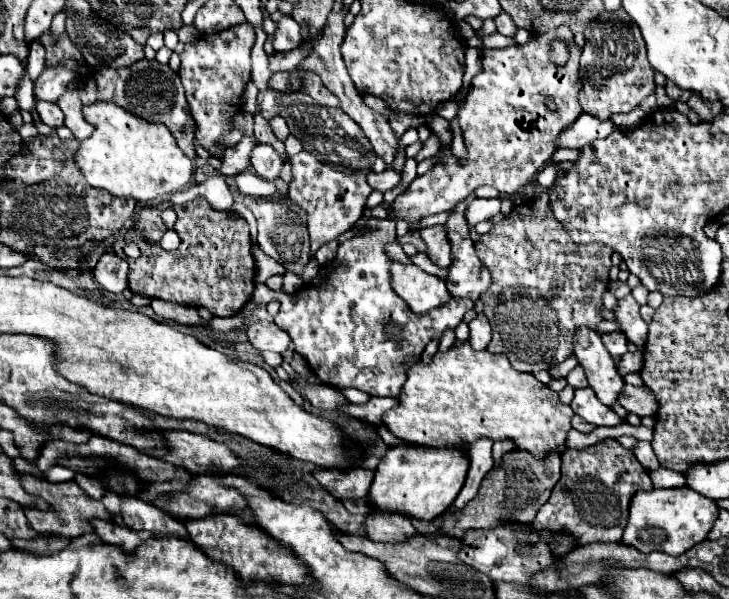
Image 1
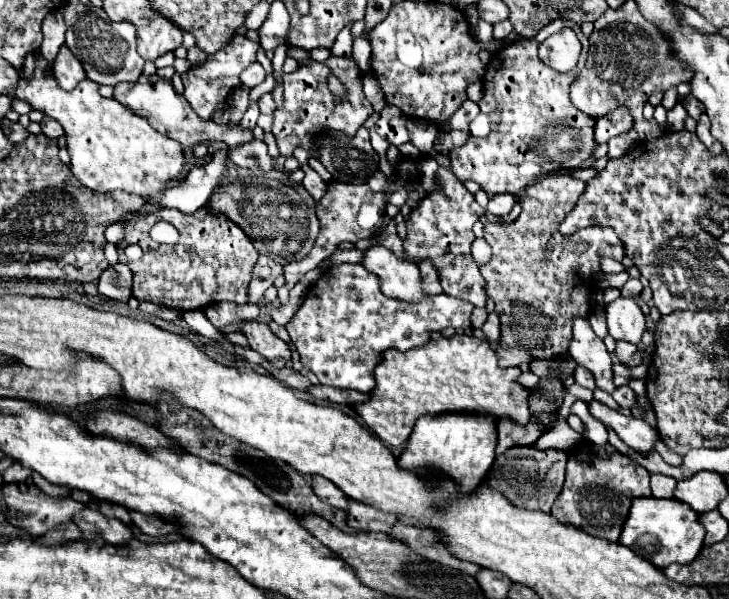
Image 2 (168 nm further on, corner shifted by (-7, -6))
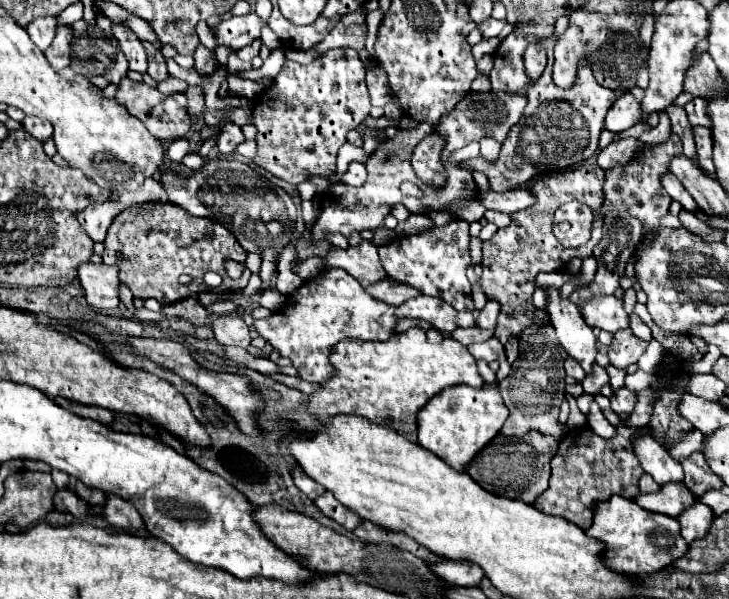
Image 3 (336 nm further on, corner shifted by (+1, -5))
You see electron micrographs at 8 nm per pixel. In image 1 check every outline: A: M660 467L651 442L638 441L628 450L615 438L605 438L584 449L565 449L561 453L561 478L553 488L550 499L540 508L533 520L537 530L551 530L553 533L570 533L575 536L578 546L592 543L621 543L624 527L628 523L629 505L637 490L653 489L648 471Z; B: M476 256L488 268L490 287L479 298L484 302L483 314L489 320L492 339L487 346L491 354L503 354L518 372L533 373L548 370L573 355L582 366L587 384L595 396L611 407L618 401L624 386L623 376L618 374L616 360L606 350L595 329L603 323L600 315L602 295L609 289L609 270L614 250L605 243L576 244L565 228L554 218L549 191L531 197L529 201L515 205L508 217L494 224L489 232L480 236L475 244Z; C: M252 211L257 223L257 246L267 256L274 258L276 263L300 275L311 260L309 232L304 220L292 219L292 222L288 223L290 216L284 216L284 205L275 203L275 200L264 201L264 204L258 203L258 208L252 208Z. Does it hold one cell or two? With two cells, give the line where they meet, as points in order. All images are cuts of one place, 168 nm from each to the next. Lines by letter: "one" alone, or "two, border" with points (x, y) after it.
A: two, border (631, 450), (634, 457), (647, 471)
B: two, border (594, 329), (590, 326), (581, 325), (575, 330), (572, 336), (572, 354)
C: one

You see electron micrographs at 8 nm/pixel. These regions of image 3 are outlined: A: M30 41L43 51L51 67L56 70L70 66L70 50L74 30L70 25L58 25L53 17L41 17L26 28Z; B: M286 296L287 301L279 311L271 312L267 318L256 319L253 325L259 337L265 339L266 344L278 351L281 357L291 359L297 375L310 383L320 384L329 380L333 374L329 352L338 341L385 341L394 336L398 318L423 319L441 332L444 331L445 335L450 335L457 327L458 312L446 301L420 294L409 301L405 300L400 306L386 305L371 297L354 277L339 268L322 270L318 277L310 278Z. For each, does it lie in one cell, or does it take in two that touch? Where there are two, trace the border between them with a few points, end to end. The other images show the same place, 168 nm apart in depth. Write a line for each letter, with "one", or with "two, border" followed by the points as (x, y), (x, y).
A: two, border (57, 24), (52, 40), (44, 51)
B: one

